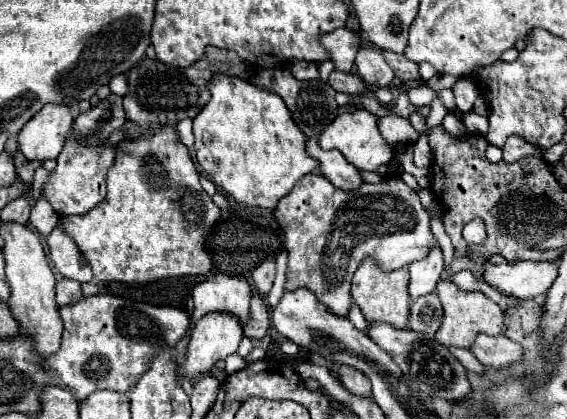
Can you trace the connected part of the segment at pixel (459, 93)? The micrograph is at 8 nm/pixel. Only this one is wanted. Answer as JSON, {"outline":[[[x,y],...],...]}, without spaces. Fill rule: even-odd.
{"outline":[[[460,78],[456,84],[454,84],[454,98],[456,98],[456,110],[460,114],[466,114],[472,110],[476,98],[478,98],[478,88],[472,80],[466,80],[466,78]]]}

